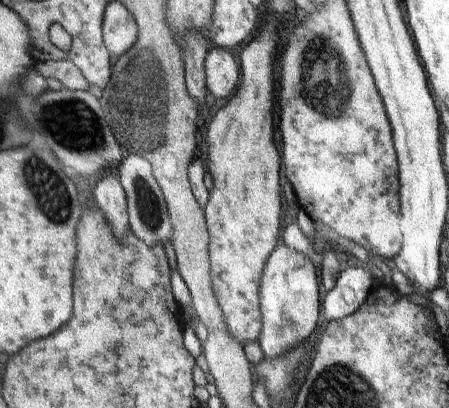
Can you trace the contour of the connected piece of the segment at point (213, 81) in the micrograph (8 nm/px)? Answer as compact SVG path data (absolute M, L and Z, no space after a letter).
M215 46L207 48L207 54L203 58L203 74L205 74L205 88L215 100L227 98L233 92L239 78L233 56L227 50Z

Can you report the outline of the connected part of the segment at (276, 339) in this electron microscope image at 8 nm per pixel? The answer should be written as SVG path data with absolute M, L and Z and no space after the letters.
M285 244L273 248L259 282L261 332L257 344L263 352L263 360L275 360L287 354L295 344L307 340L307 336L313 332L321 316L317 276L317 260L311 254L301 254Z

